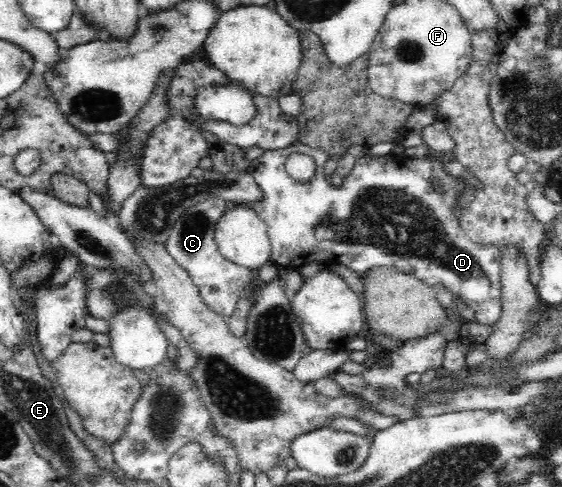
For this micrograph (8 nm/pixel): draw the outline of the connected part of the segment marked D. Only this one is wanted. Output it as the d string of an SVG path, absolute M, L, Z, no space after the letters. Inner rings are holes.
M296 141L281 150L266 150L248 164L247 171L253 175L257 186L263 191L263 198L243 205L252 207L267 225L272 246L271 258L279 268L299 268L309 262L324 262L329 267L337 263L363 275L376 266L395 267L399 272L413 275L434 288L448 288L475 310L475 322L497 322L503 308L500 251L492 241L475 244L460 227L457 198L464 190L463 178L447 174L443 170L442 162L436 158L411 158L404 154L365 154L356 159L349 174L342 177L341 186L336 187L324 173L327 158L328 154L323 149ZM293 153L313 157L316 171L309 182L301 183L287 174L286 158ZM435 178L440 180L442 191L435 191Z

